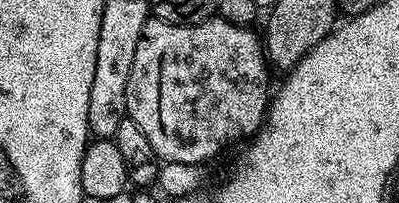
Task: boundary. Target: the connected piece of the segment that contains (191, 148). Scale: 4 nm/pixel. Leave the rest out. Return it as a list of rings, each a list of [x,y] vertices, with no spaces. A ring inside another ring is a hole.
[[[211,17],[203,23],[169,23],[147,18],[136,45],[136,57],[132,57],[132,73],[128,73],[126,114],[140,125],[159,160],[206,165],[238,138],[249,140],[258,134],[266,122],[272,98],[272,71],[266,61],[263,36],[254,30],[253,26],[241,27],[221,17]]]

